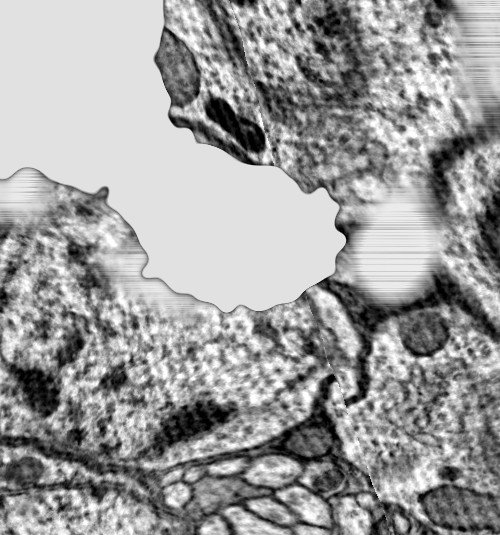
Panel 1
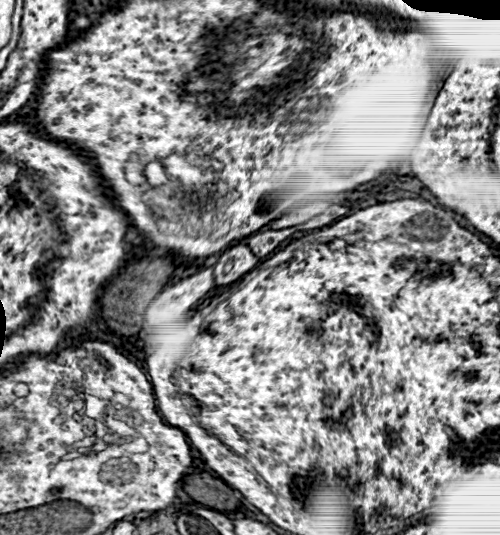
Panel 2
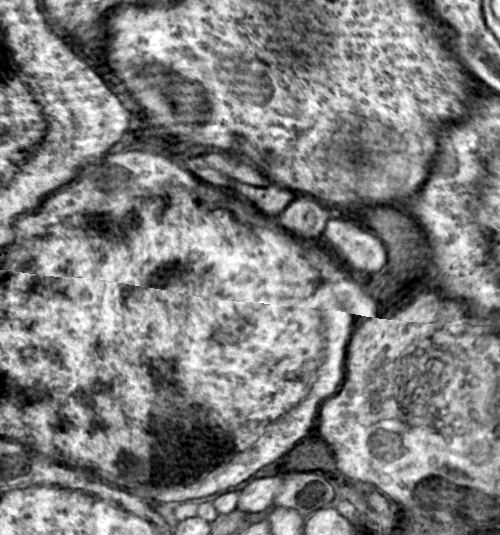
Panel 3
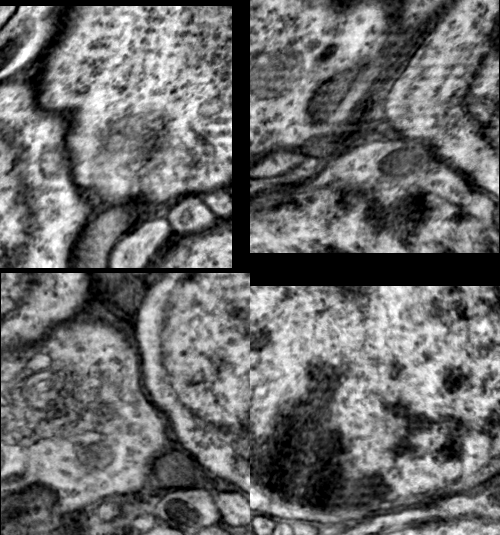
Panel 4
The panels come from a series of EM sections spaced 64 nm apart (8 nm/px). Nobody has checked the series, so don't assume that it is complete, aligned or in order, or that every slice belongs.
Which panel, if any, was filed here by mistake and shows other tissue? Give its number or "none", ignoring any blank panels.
none

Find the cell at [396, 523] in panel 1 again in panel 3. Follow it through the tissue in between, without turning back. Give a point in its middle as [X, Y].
[378, 503]

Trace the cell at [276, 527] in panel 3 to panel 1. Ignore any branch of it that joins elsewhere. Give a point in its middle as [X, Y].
[315, 512]

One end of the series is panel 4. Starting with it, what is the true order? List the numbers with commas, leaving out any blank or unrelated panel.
4, 3, 2, 1

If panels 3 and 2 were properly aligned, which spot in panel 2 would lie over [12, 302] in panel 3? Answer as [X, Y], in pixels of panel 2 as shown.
[490, 352]

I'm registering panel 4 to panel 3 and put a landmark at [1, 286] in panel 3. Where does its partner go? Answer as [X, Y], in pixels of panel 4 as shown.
[491, 311]

